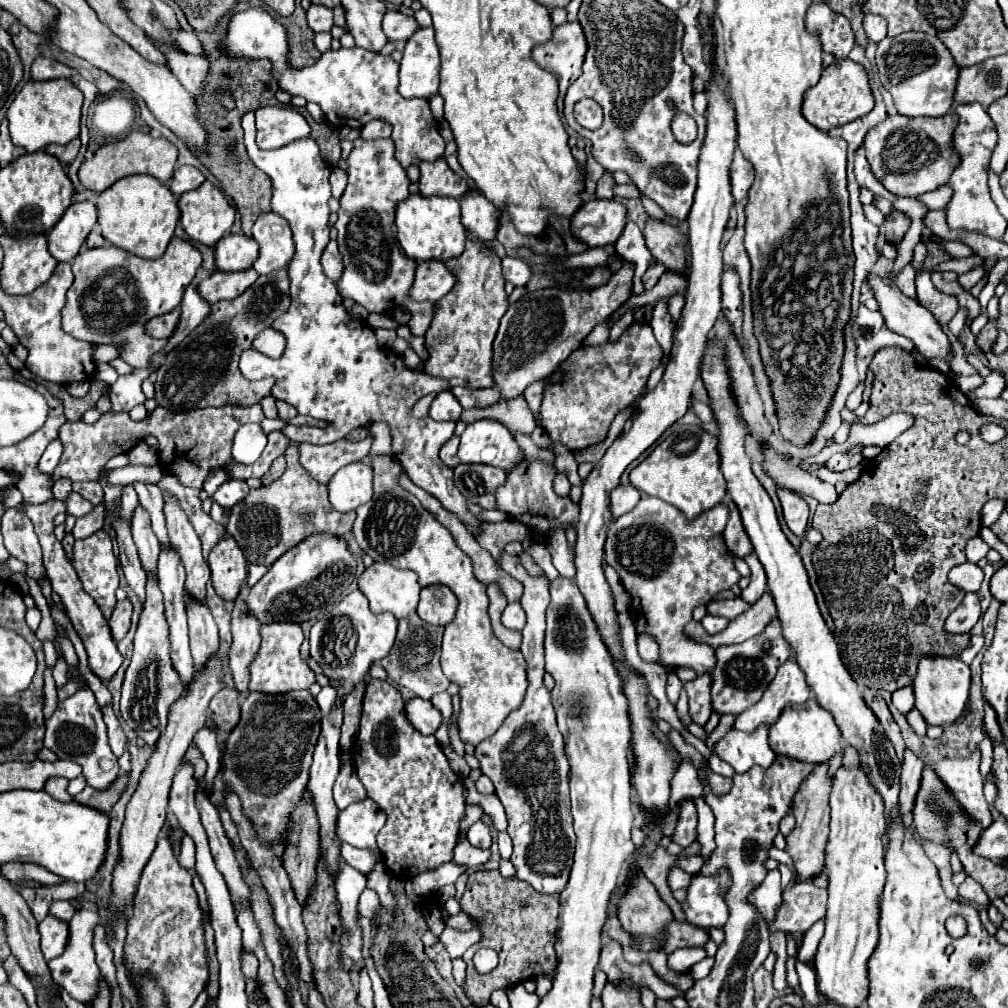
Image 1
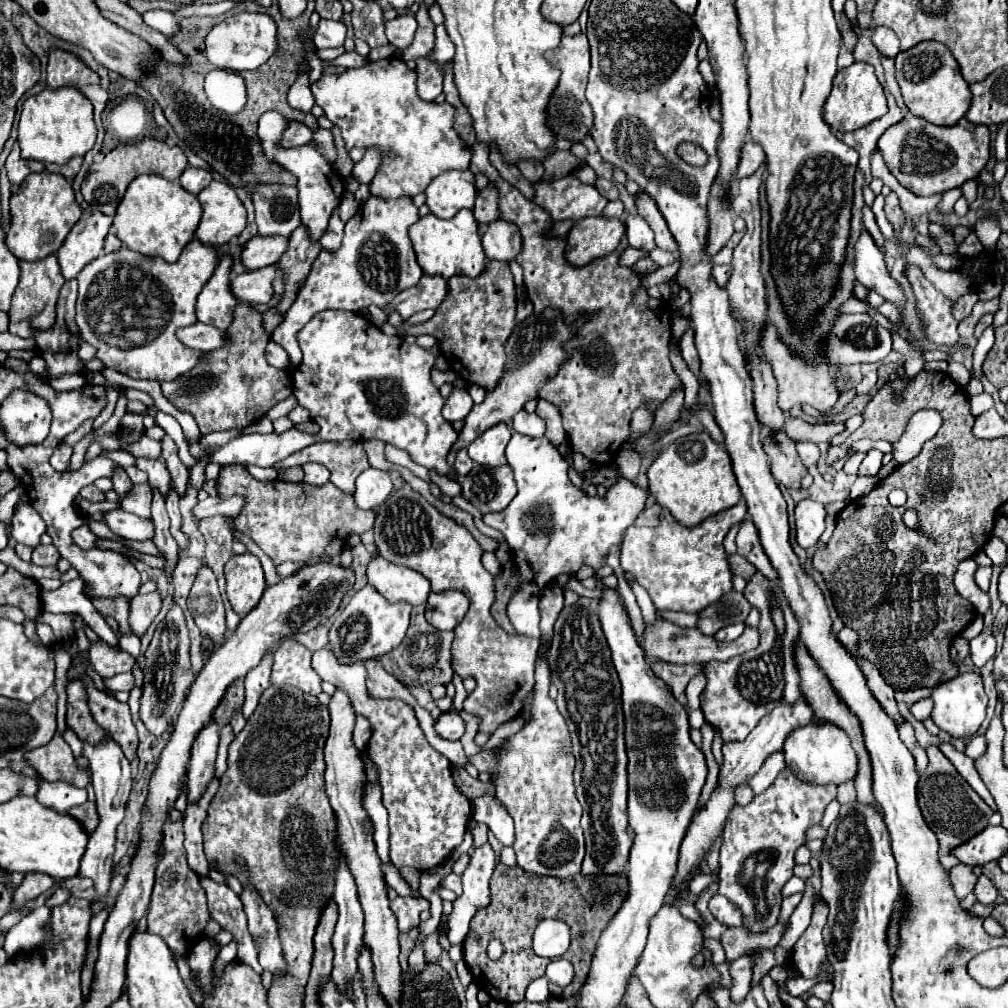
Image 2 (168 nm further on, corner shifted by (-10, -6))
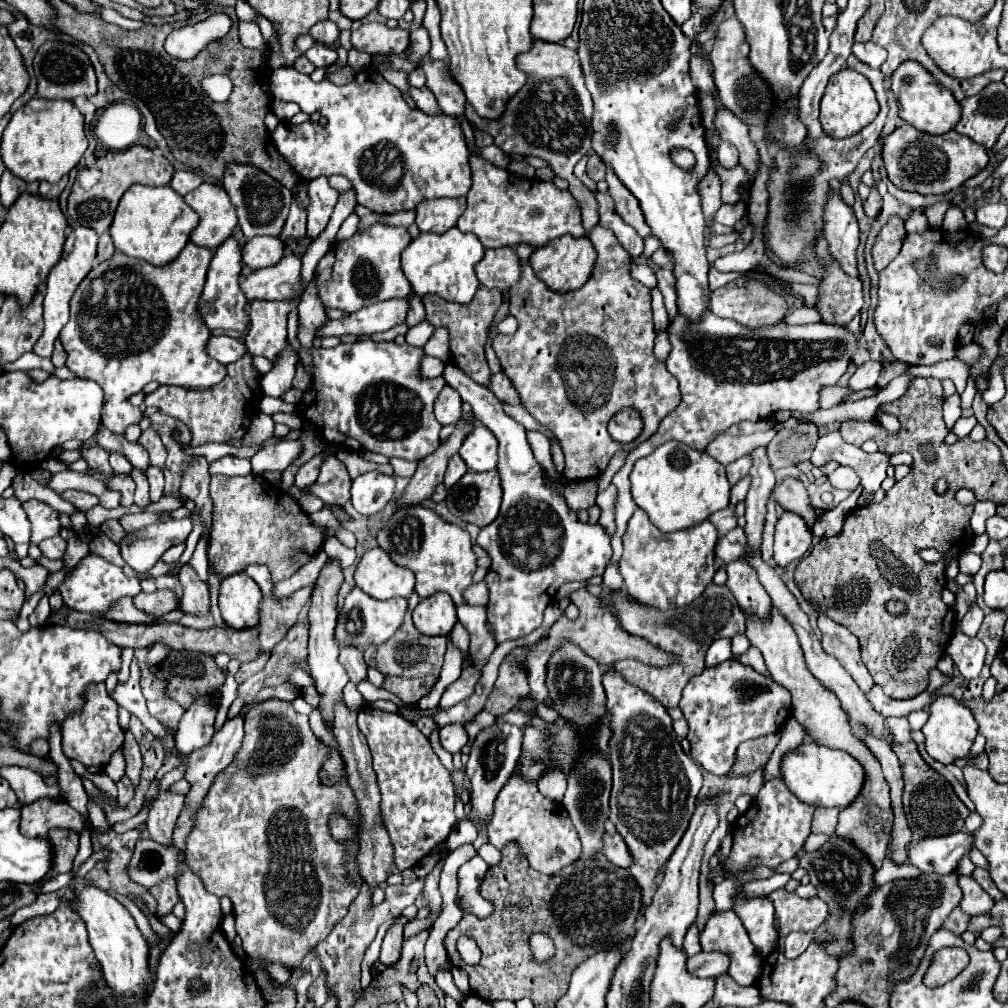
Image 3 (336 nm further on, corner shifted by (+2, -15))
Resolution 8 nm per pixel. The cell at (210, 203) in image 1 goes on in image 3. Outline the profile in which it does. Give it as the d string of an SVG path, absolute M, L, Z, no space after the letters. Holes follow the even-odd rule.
M203 182L185 196L185 202L199 214L199 228L191 232L193 244L217 248L233 234L237 214L223 186Z

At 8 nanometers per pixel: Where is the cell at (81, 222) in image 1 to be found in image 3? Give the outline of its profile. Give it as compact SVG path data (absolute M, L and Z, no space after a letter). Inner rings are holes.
M79 226L75 228L67 240L65 240L65 250L63 250L63 258L59 260L59 264L49 272L47 284L45 284L45 302L43 302L43 320L45 320L45 330L41 334L41 338L35 342L33 352L39 356L49 358L53 352L53 344L61 332L61 328L67 324L69 320L69 302L77 290L77 286L81 284L81 280L89 274L89 270L93 268L95 262L95 252L97 252L97 234L91 228Z

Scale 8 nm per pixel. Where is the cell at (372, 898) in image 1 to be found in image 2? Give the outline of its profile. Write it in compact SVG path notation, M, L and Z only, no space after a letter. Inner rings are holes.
M397 897L391 901L391 911L397 917L399 931L409 931L419 925L419 913L429 909L425 897Z

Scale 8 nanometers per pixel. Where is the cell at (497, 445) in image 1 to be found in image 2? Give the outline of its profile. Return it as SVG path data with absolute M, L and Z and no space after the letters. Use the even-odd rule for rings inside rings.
M497 423L485 433L481 433L471 445L469 445L469 457L479 465L505 465L505 447L511 439L511 427L507 423Z

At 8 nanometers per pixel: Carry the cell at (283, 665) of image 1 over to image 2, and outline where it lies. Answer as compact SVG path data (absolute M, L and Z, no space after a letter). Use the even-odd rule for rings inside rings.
M293 637L281 639L271 673L273 685L291 685L309 695L321 693L321 677L311 667L311 651Z

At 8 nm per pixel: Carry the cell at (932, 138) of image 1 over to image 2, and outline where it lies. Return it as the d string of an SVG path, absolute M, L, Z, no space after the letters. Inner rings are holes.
M907 115L889 127L879 139L879 151L891 175L915 195L937 195L975 179L989 161L989 129L961 119L953 127L939 127L925 119Z

